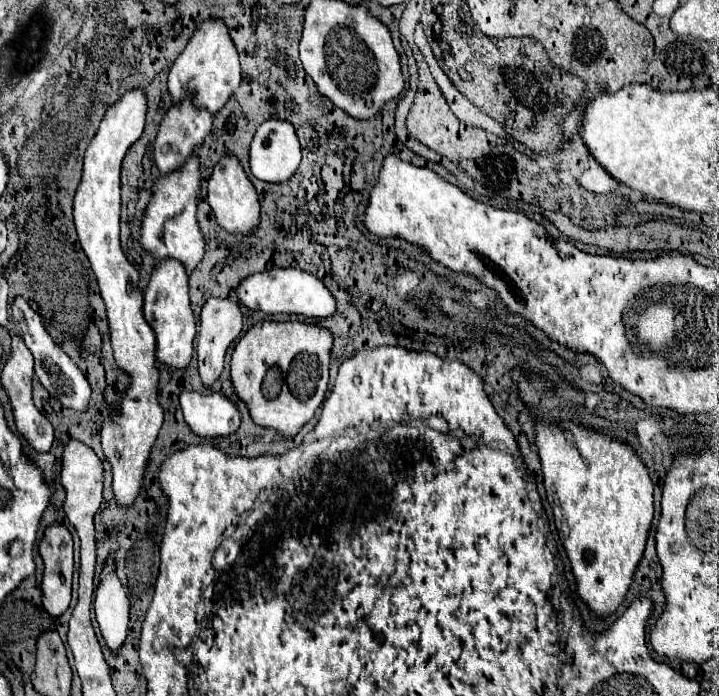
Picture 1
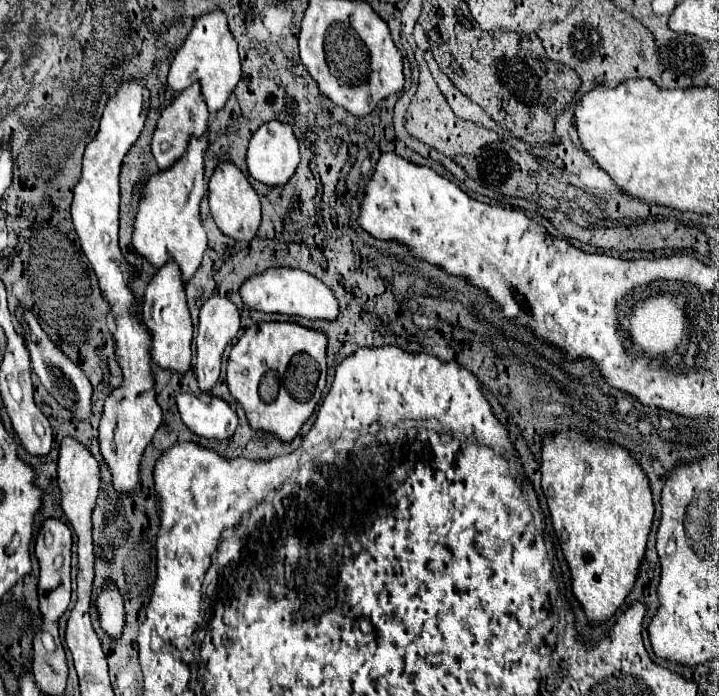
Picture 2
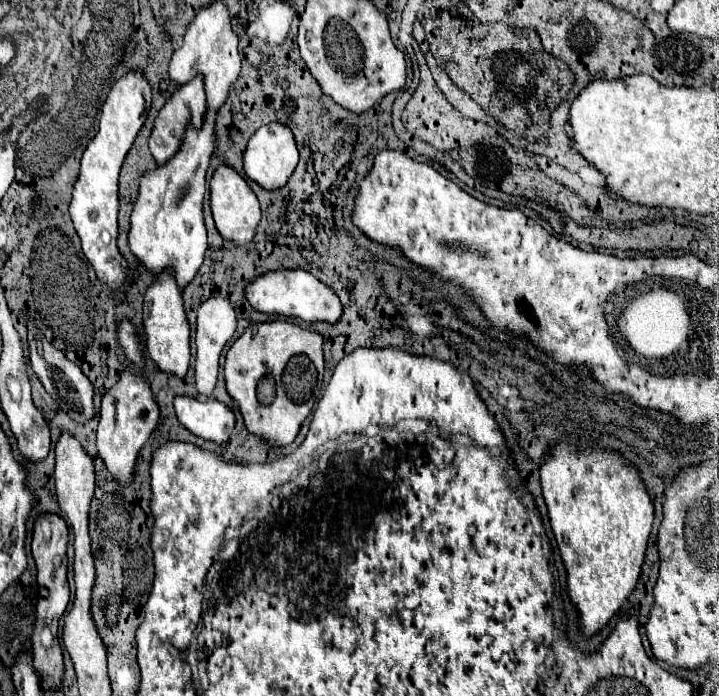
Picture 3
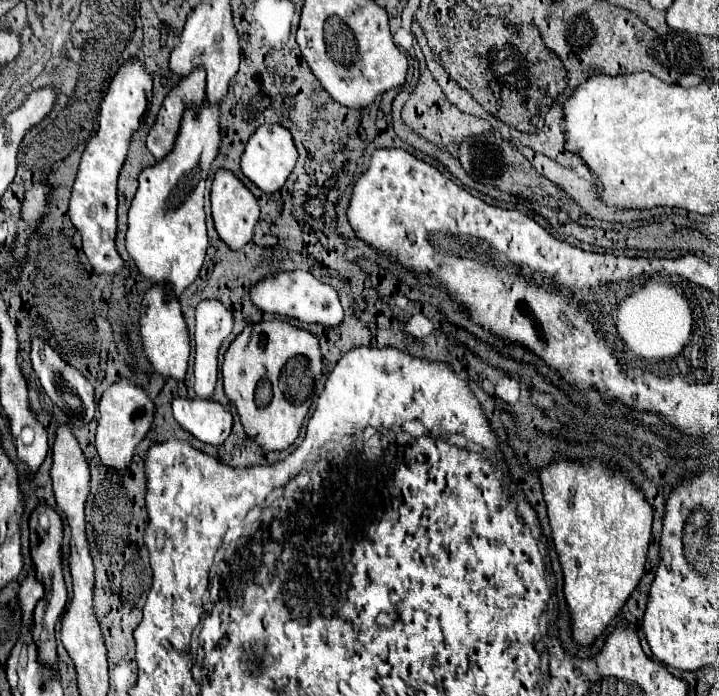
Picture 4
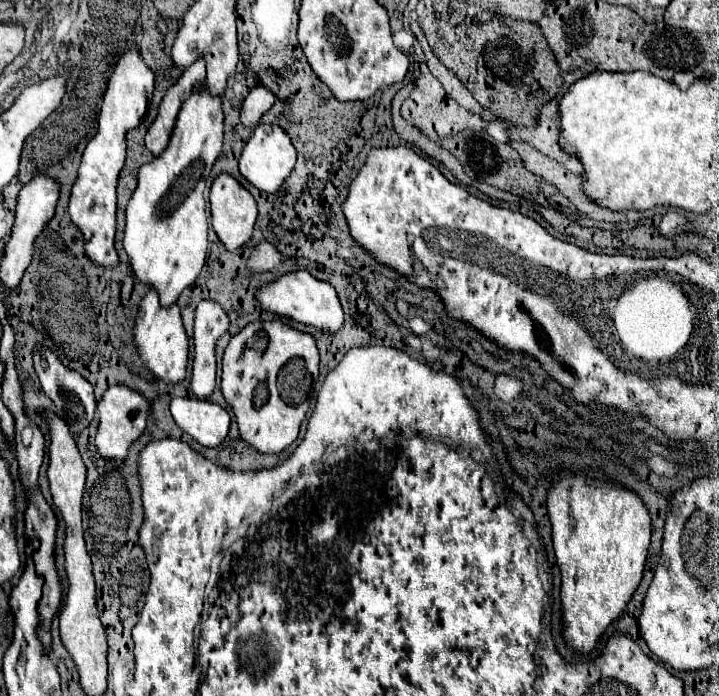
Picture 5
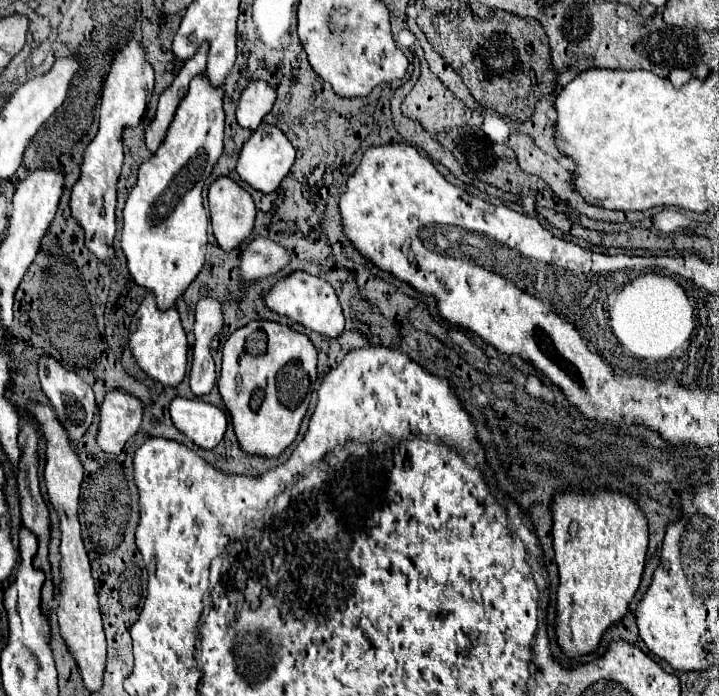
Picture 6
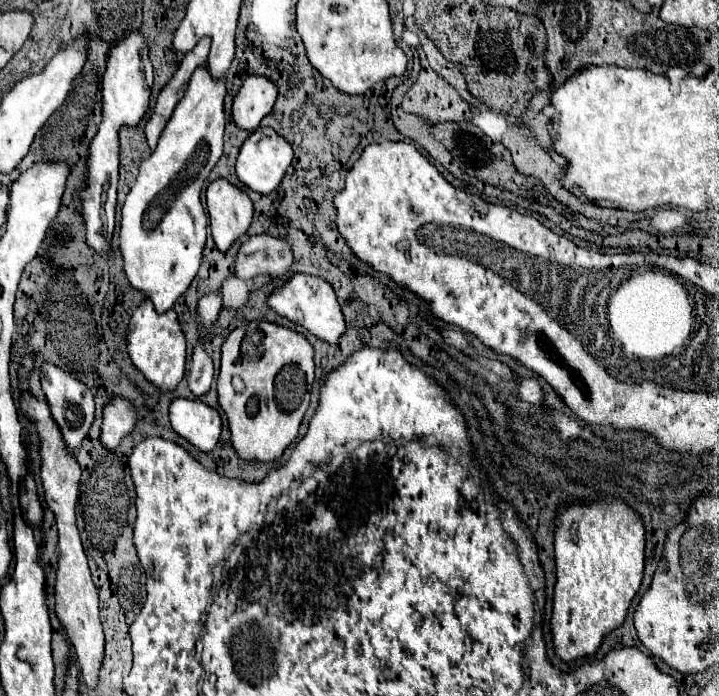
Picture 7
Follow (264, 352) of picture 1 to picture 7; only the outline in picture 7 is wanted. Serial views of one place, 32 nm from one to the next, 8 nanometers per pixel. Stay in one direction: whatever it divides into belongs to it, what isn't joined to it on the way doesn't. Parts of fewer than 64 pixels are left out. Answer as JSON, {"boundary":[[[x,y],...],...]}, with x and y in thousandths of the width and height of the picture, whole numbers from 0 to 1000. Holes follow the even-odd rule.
{"boundary":[[[345,463],[314,486],[303,540],[303,578],[317,603],[325,644],[337,658],[376,664],[392,655],[414,626],[428,586],[428,555],[434,549],[437,500],[420,480],[378,463]],[[350,566],[362,569],[356,595],[345,592]]]}

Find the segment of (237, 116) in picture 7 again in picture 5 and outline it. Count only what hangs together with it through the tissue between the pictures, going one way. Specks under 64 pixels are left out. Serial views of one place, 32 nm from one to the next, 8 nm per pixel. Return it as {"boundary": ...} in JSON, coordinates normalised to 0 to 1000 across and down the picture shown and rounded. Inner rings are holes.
{"boundary":[[[356,124],[339,144],[337,149],[337,178],[342,181],[356,181],[359,178],[359,170],[376,158],[376,152],[381,149],[381,135],[373,132],[367,124]]]}

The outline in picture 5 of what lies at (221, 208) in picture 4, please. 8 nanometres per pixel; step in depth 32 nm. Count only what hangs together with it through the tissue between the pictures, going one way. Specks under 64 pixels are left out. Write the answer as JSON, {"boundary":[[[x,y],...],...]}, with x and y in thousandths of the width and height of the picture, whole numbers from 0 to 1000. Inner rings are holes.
{"boundary":[[[303,250],[300,259],[295,261],[295,273],[292,273],[292,299],[295,299],[295,325],[298,333],[303,336],[306,348],[320,359],[328,362],[334,359],[348,342],[350,342],[350,330],[353,330],[353,319],[359,313],[359,296],[353,282],[323,253],[323,250]]]}

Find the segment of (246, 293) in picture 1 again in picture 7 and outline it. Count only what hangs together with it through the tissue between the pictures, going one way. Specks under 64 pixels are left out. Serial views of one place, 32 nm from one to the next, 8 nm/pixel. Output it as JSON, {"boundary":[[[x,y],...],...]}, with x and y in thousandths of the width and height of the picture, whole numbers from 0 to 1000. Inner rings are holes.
{"boundary":[[[406,394],[403,402],[398,402],[392,411],[381,414],[381,420],[373,425],[373,440],[412,463],[412,466],[420,466],[426,474],[431,474],[434,480],[439,480],[442,486],[451,486],[456,494],[462,491],[470,491],[470,486],[478,480],[478,454],[476,454],[476,445],[473,445],[473,437],[467,431],[467,422],[465,422],[465,414],[442,399],[442,397],[431,397],[431,394]]]}

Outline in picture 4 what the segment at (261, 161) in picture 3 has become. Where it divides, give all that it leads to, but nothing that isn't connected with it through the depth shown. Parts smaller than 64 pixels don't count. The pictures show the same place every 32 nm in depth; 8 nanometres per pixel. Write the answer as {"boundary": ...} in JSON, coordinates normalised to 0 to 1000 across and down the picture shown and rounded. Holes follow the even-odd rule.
{"boundary":[[[389,178],[362,181],[353,190],[353,195],[345,201],[342,216],[337,221],[337,247],[359,270],[364,270],[370,276],[384,276],[401,259],[403,247],[412,239],[412,230],[414,230],[414,218],[412,218],[412,210],[409,210],[409,201],[406,201],[406,193],[401,184],[395,184]]]}

